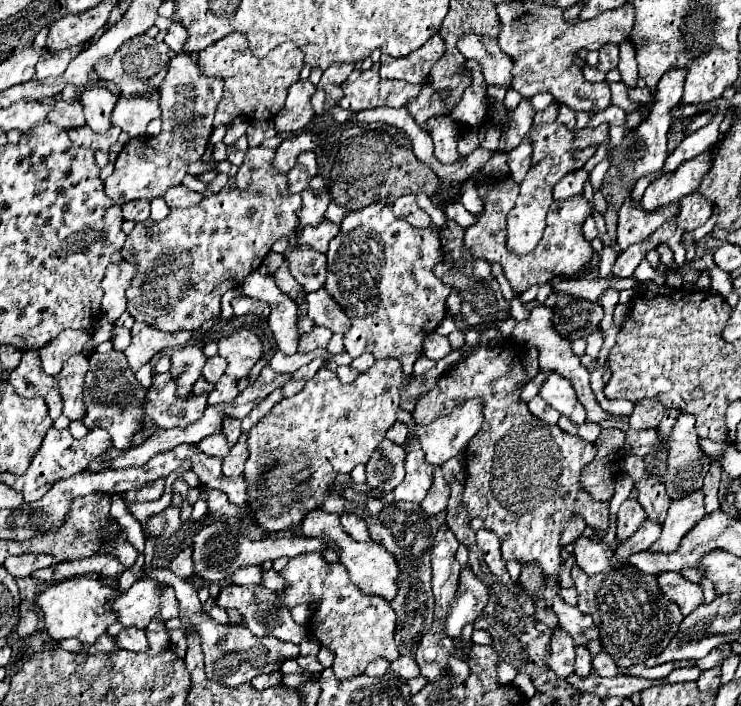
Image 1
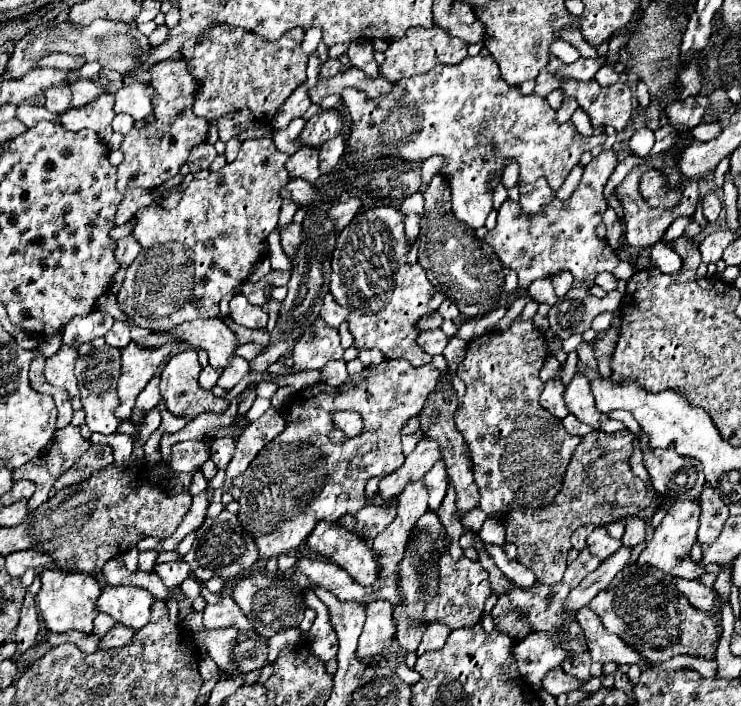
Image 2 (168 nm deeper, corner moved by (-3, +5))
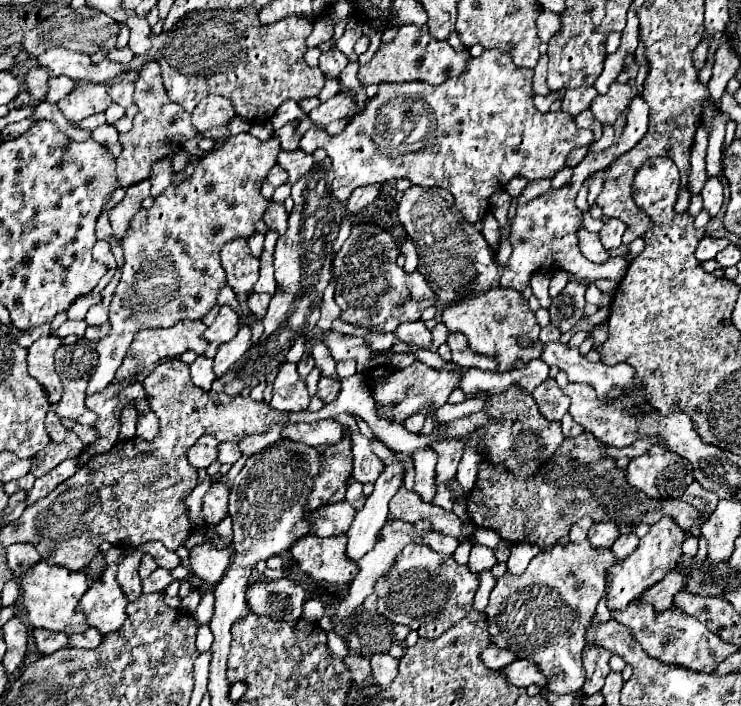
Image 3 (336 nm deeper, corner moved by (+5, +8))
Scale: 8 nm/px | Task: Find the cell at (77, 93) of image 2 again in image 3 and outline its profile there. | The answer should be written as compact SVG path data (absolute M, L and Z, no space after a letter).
M52 77L52 79L48 79L48 91L44 95L44 101L56 103L56 101L64 99L64 95L68 95L68 91L72 91L74 85L76 85L76 81L68 79L68 77Z

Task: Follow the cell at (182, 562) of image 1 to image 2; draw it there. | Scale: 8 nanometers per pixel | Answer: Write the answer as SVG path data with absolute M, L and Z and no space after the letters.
M174 560L174 562L164 562L164 564L156 564L156 574L162 578L162 582L172 588L172 586L180 586L188 576L190 576L190 566L184 560Z

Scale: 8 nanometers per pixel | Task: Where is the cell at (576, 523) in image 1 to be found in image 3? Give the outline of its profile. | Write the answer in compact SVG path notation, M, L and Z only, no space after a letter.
M582 517L578 523L574 523L572 525L572 529L570 529L570 541L572 543L582 543L586 537L588 537L588 529L590 529L590 525L592 525L594 521L590 519L590 517Z

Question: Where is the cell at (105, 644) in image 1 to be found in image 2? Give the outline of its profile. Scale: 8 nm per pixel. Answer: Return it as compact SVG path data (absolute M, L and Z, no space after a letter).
M72 632L70 642L76 644L80 650L84 650L88 654L92 654L100 648L100 636L96 636L96 634L76 634L76 632Z

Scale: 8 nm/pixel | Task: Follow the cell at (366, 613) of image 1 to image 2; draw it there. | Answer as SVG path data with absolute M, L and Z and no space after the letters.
M372 600L366 604L366 624L358 640L356 658L370 662L382 656L396 638L396 620L392 616L392 604L386 600Z

